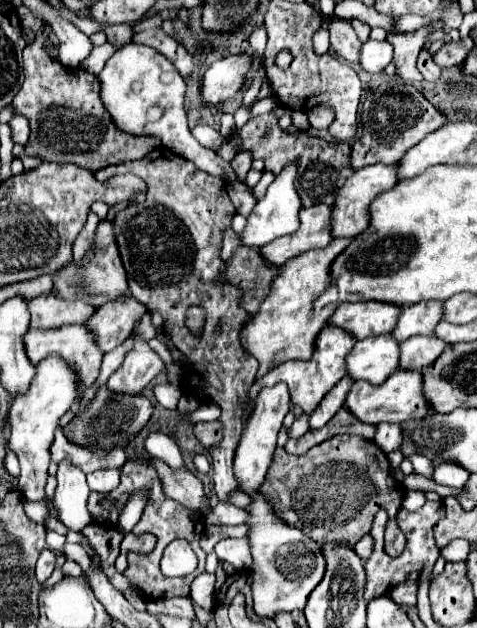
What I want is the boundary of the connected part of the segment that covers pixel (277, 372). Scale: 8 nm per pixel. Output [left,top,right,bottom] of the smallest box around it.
[249,325,357,413]

